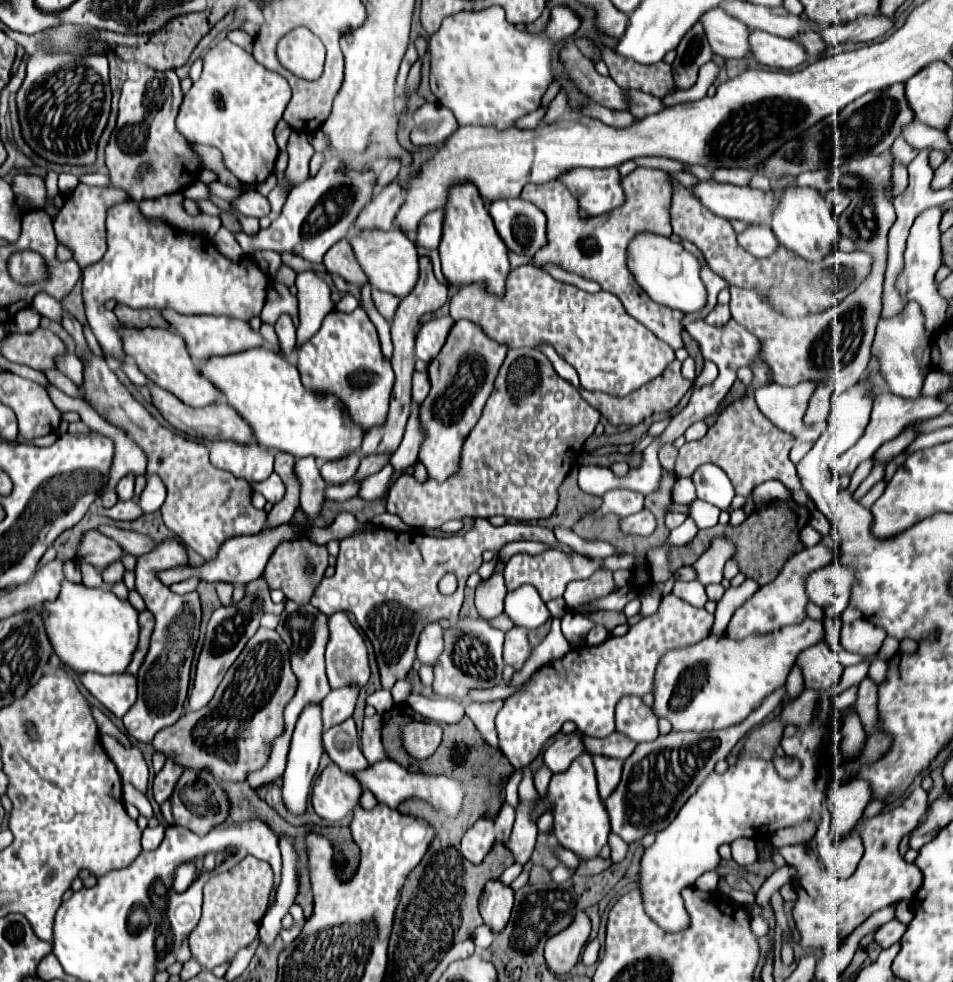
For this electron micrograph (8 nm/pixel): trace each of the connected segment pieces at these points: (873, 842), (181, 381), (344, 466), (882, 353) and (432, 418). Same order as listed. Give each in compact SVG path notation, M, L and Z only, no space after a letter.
M916 788L900 806L896 806L890 812L878 814L866 822L860 824L860 836L864 842L864 856L856 868L856 872L846 880L834 880L826 876L816 862L816 854L806 850L806 846L784 846L778 848L778 854L786 860L786 864L792 864L798 868L798 874L794 878L794 888L798 894L796 906L794 906L794 920L796 928L802 934L802 944L810 948L822 948L826 944L832 946L832 950L838 950L844 942L844 938L860 926L868 916L872 916L876 910L898 902L912 898L922 880L924 874L916 864L908 864L900 852L898 844L904 834L912 832L918 826L920 816L928 808L928 794L922 788Z
M122 328L124 352L136 360L138 368L160 388L172 392L178 400L188 406L200 408L208 404L216 404L222 400L222 392L202 376L200 366L192 362L186 342L176 332L164 332L164 328L144 328L144 332L136 332L136 328Z
M350 456L348 460L338 460L336 464L322 464L320 474L326 484L346 484L354 482L354 476L360 466L360 456Z
M908 302L900 316L878 322L872 354L876 354L880 358L882 374L886 378L892 394L908 398L908 400L922 396L924 378L932 370L930 344L932 344L932 332L928 332L924 328L924 314L922 314L922 308L918 302Z
M460 320L452 326L448 340L440 354L430 362L430 392L420 404L420 426L422 426L422 446L418 460L426 466L428 476L444 482L458 468L460 450L468 432L476 426L488 396L494 390L494 380L506 358L508 348L502 344L492 344L476 324L470 320Z

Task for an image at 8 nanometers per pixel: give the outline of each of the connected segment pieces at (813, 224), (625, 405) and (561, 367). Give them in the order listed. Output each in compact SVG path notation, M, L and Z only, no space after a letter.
M786 188L780 196L780 204L776 206L776 212L772 216L772 230L778 238L778 242L794 252L796 256L808 260L808 262L820 262L828 254L836 250L836 242L842 238L840 226L832 216L832 210L826 206L826 200L812 188Z
M674 360L666 370L664 370L664 376L658 376L656 380L644 384L644 388L638 388L636 392L628 394L624 400L616 400L614 396L604 396L602 392L586 392L584 388L580 388L582 396L594 404L594 408L600 410L600 414L614 426L618 424L628 424L628 426L636 426L640 422L644 422L644 418L652 416L652 414L666 414L670 412L674 406L678 406L678 402L684 398L684 394L690 390L692 386L692 380L686 380L680 372L680 366L682 362Z
M542 344L542 348L540 348L548 358L550 358L550 362L554 364L554 370L564 378L564 380L568 380L568 382L572 382L572 386L578 390L580 388L580 382L578 382L578 374L566 364L566 362L562 362L558 356L556 356L556 352L552 352L552 348L548 348L548 344Z

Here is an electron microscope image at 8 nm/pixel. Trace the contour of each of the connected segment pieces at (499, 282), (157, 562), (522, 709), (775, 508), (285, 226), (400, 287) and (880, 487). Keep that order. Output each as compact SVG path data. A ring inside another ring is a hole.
M460 184L462 188L452 188L452 196L448 198L448 208L444 210L444 236L440 242L440 260L442 260L442 272L450 286L462 288L468 284L482 282L486 284L486 292L490 296L502 298L506 290L506 280L510 274L510 260L508 260L508 248L498 236L494 222L484 206L484 200L480 200L480 194L472 184Z
M166 540L156 546L156 552L138 558L136 568L136 590L144 598L146 608L156 618L156 628L150 642L150 652L138 672L138 700L130 708L130 712L122 718L126 734L136 742L152 742L154 736L162 730L172 726L184 712L184 700L188 694L190 682L190 664L194 656L194 648L198 642L198 628L200 628L200 600L196 592L186 596L178 596L170 592L168 586L156 580L156 572L164 568L172 568L176 564L186 564L186 548L176 540Z
M668 594L662 598L662 606L660 612L656 612L656 616L648 616L640 622L636 622L634 626L630 626L630 630L620 636L620 638L608 638L604 644L600 646L582 646L572 650L568 656L570 662L556 660L550 662L542 668L538 668L530 680L530 684L520 690L516 696L510 696L508 700L504 700L504 708L498 712L496 716L496 730L498 730L498 738L500 738L500 750L504 752L504 756L516 766L522 768L526 764L530 764L542 750L542 746L560 732L564 722L574 722L578 726L578 730L582 734L594 736L594 738L606 738L612 732L616 732L616 706L624 696L646 696L654 692L654 676L656 676L656 668L662 660L662 656L670 650L676 648L688 648L698 644L700 640L704 640L710 634L714 622L714 614L708 614L704 608L694 608L688 602L680 600L674 594ZM592 690L592 698L582 698L582 692Z
M794 500L786 501L774 501L764 508L760 508L760 512L756 510L746 522L742 522L740 526L732 528L732 526L714 526L714 528L708 528L708 530L700 530L696 534L696 538L682 546L682 548L676 548L670 556L670 568L676 572L678 568L682 566L690 566L694 564L702 552L708 550L710 546L710 540L714 536L720 536L720 534L726 534L734 546L736 546L736 560L740 564L740 570L742 574L746 574L748 578L756 580L760 586L766 586L770 584L784 568L784 564L788 562L790 556L794 556L796 552L804 550L804 544L800 542L800 530L810 522L810 511L804 506L798 506Z
M322 164L314 178L304 180L288 194L284 210L276 220L272 220L270 228L260 230L256 236L238 232L236 242L242 246L244 254L250 254L254 250L274 250L278 254L292 252L308 262L320 264L328 248L346 236L358 212L368 204L368 200L372 198L372 188L372 172L352 172L352 176L336 176L336 164Z
M358 232L352 240L352 248L356 252L356 258L360 260L360 266L364 268L364 272L368 272L372 286L382 292L390 292L398 298L404 298L414 290L420 278L418 252L416 246L402 232Z
M884 480L878 482L878 484L876 484L876 486L874 486L874 488L860 500L860 504L862 504L864 508L872 508L872 504L884 494L884 488L886 488L886 482L884 482Z

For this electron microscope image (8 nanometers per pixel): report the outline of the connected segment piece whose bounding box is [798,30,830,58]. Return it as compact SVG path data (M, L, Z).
M814 30L808 32L808 36L800 36L798 42L802 42L804 48L808 48L808 54L810 54L812 58L820 58L820 54L830 48L828 42L822 38L822 34L820 34L820 32L814 32Z

